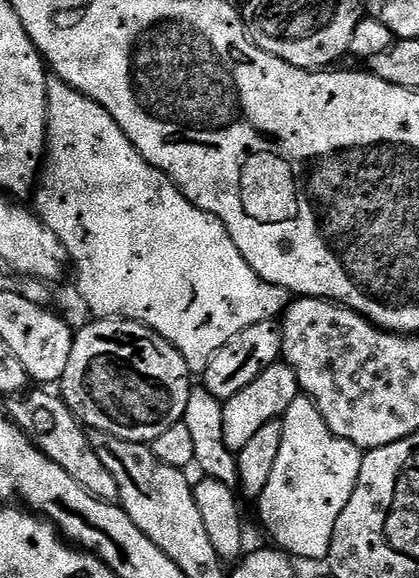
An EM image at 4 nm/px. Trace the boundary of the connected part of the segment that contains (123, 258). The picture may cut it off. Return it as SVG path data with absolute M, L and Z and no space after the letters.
M52 78L48 81L46 163L43 165L42 175L34 189L35 200L36 215L60 239L60 245L64 247L71 267L72 264L76 267L76 292L84 299L85 306L93 312L91 315L96 318L133 320L144 324L162 338L166 338L166 342L170 342L180 351L182 358L186 358L189 373L202 374L206 370L206 366L210 366L210 357L218 350L222 350L222 346L226 346L226 342L230 342L230 338L238 338L238 334L242 334L242 330L250 330L250 326L258 326L258 322L275 321L277 318L283 317L288 308L290 293L285 288L279 288L266 282L254 271L250 262L246 262L246 258L242 258L238 246L234 246L234 238L230 238L226 226L222 226L222 222L218 218L214 218L214 214L203 212L201 208L194 206L176 189L176 183L170 177L162 174L154 166L150 166L150 162L146 162L146 158L142 158L140 151L132 145L130 138L126 138L122 126L118 126L118 122L114 122L114 118L110 118L110 114L101 104L94 102L86 94L74 90L65 80L59 78Z

